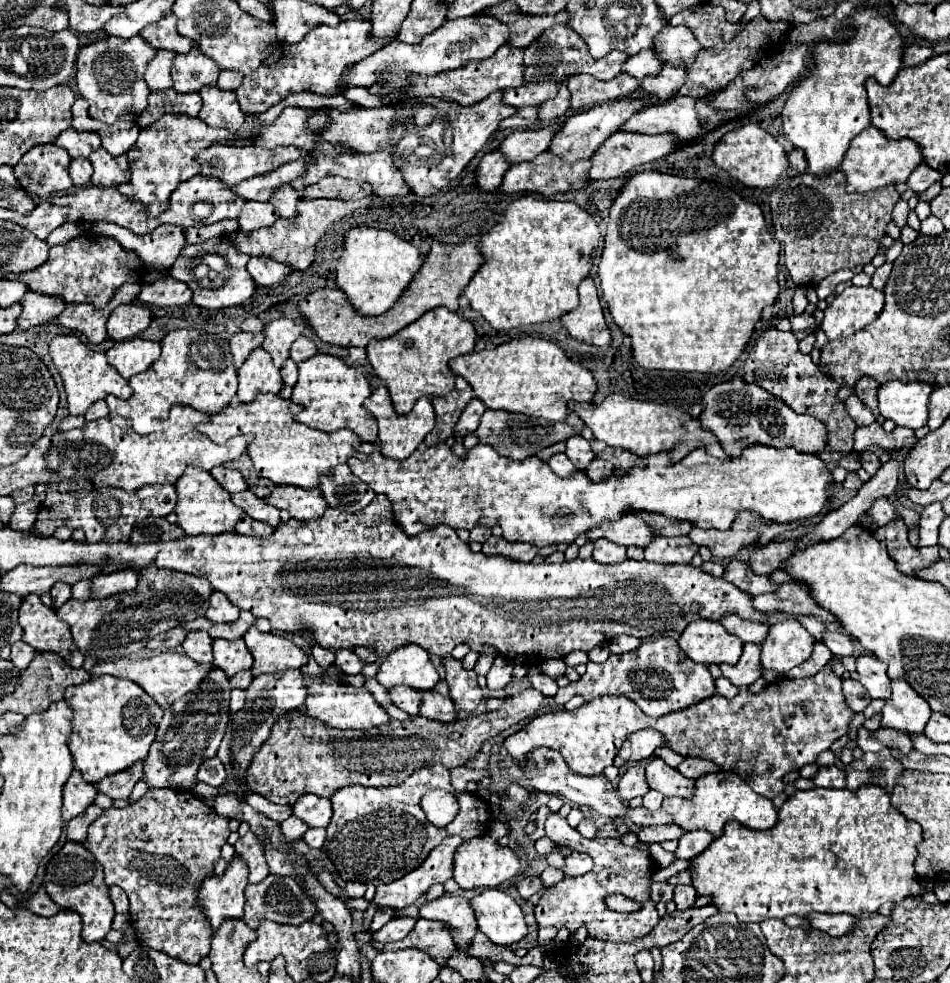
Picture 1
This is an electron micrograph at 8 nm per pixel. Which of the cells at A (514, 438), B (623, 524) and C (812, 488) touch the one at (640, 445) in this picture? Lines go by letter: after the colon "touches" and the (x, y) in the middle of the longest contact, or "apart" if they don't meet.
A: touches (578, 416)
B: apart
C: touches (685, 456)

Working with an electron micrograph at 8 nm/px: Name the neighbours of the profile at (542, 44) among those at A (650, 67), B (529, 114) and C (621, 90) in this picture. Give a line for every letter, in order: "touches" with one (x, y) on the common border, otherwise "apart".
A: touches (622, 64)
B: apart
C: touches (593, 76)

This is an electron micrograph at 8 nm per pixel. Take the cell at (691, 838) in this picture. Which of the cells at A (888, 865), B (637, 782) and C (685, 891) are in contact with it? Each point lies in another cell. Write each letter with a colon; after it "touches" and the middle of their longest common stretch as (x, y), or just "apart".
A: touches (703, 850)
B: apart
C: apart

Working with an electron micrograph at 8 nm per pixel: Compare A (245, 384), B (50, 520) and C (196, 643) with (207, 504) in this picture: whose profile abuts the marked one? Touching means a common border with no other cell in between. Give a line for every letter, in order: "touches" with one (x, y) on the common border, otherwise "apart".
A: apart
B: touches (175, 497)
C: apart

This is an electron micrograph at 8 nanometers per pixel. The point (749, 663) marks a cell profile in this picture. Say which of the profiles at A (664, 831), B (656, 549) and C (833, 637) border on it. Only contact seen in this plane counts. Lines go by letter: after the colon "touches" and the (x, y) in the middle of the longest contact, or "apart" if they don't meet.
A: apart
B: apart
C: apart

